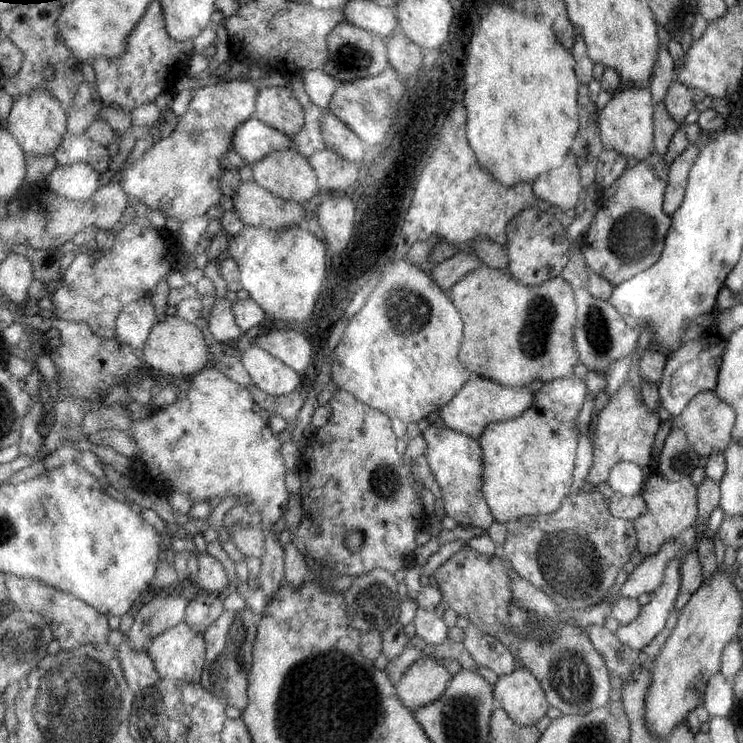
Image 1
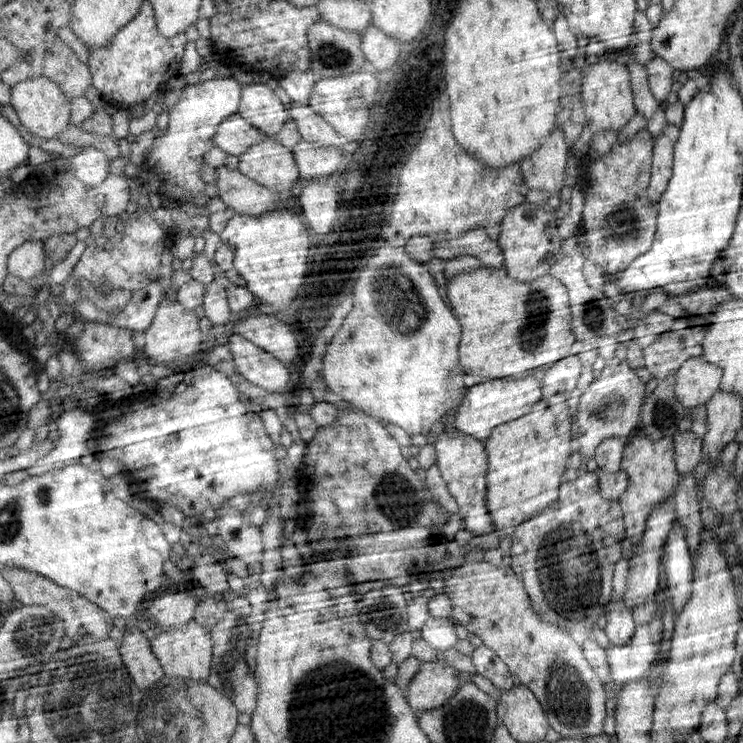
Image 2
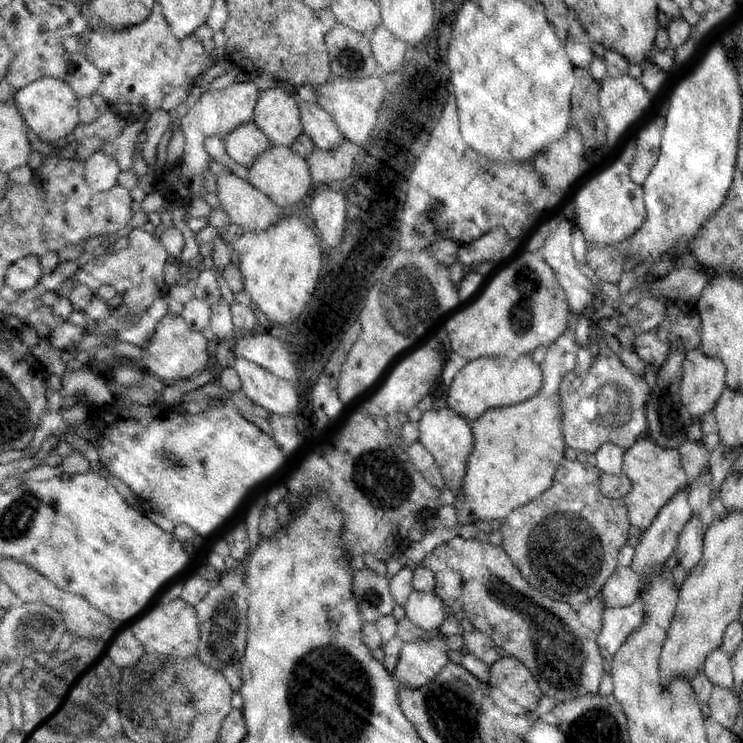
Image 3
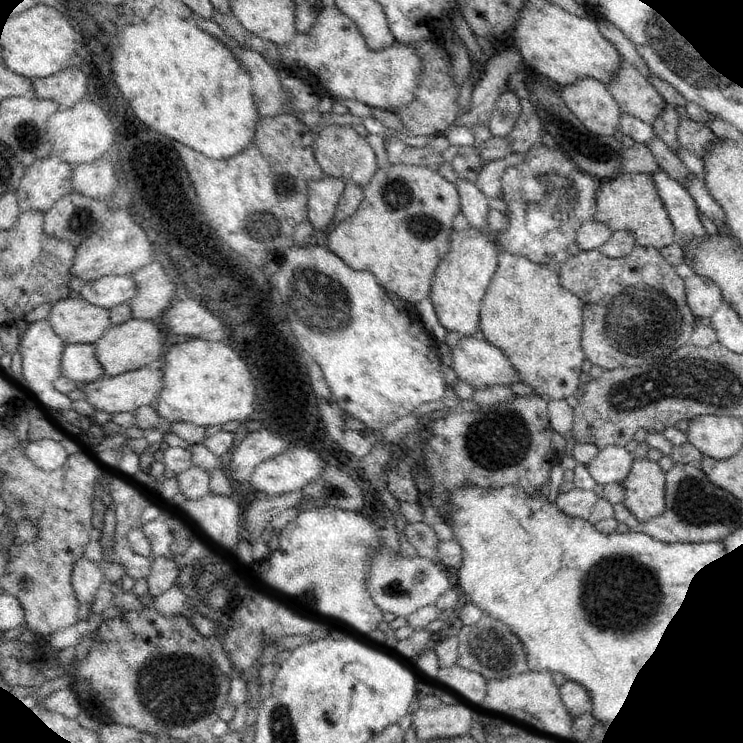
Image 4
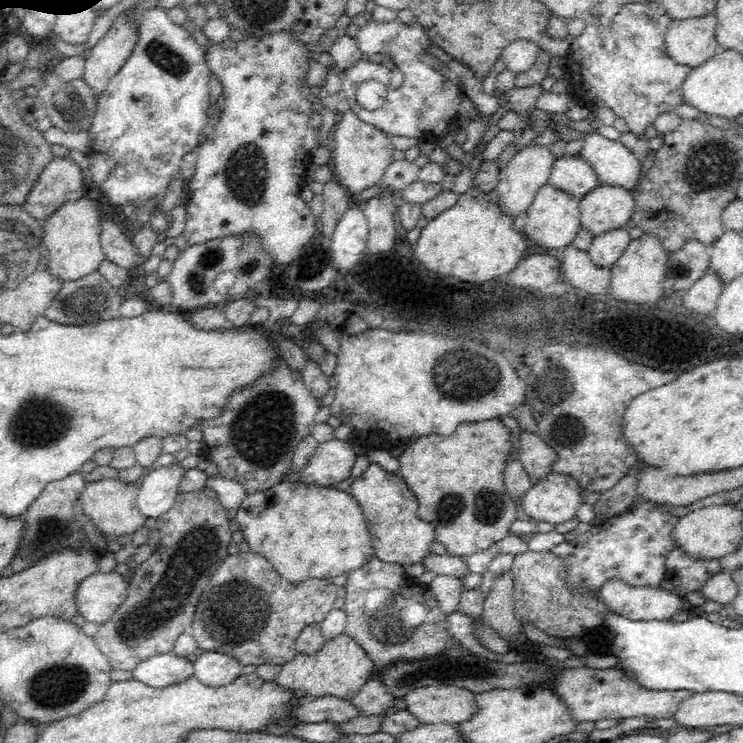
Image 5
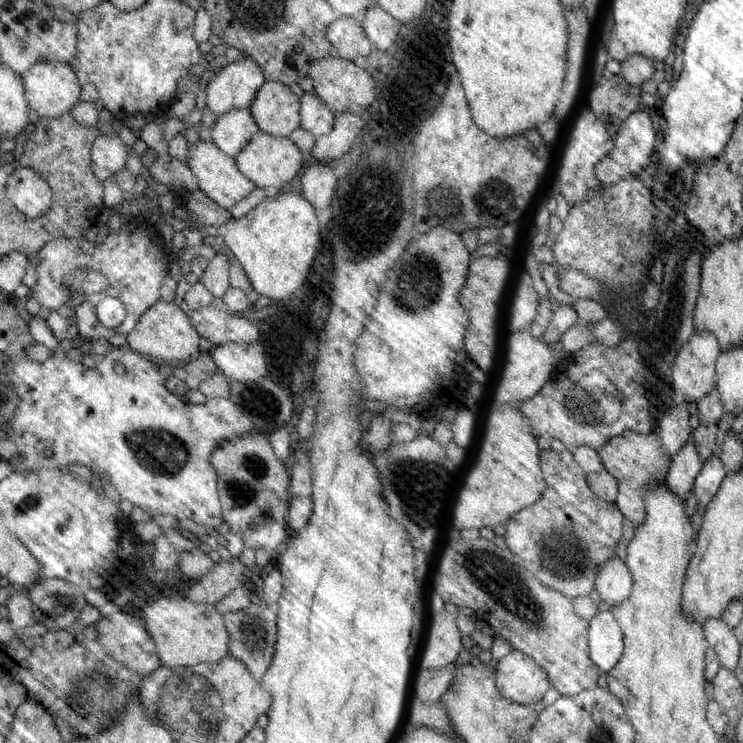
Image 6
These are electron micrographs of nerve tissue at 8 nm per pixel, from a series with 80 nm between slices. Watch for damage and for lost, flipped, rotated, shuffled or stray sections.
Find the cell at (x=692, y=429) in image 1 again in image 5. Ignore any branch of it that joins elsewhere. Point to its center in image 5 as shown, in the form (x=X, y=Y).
(x=437, y=704)

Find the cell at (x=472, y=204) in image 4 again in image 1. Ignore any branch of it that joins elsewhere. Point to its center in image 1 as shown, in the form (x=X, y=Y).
(x=527, y=460)

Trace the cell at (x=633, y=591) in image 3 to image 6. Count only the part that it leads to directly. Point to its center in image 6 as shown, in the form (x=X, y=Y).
(x=613, y=582)

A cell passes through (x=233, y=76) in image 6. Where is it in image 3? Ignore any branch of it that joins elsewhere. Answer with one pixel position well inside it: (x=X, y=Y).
(x=218, y=113)

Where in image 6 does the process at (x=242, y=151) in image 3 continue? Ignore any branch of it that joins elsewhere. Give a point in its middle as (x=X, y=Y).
(x=232, y=131)

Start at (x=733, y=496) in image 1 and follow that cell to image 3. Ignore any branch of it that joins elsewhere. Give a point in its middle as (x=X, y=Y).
(x=732, y=415)

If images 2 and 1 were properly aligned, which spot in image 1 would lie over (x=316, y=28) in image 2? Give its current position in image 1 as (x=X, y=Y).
(x=336, y=25)

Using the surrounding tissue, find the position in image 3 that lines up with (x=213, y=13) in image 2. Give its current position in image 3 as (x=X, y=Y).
(x=232, y=20)

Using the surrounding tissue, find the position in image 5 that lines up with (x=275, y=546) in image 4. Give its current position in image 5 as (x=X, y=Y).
(x=304, y=199)

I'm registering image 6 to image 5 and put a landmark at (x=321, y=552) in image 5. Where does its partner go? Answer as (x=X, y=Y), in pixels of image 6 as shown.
(x=514, y=454)

